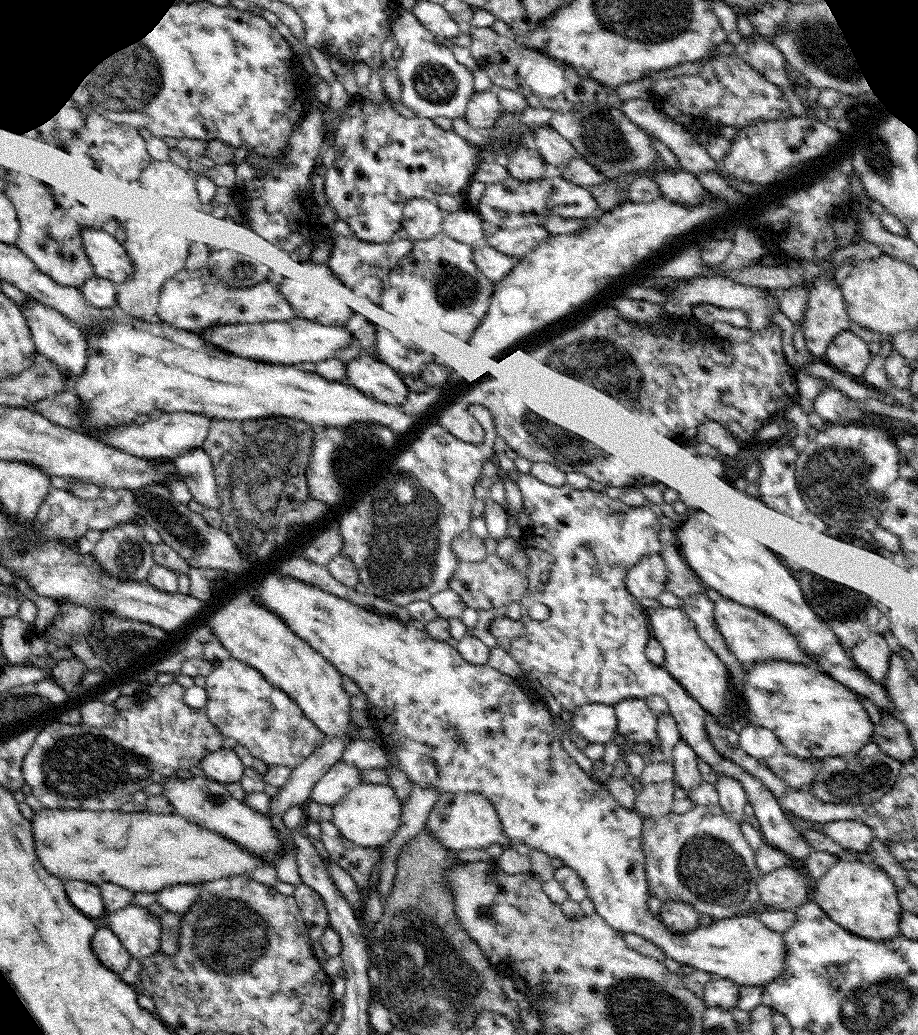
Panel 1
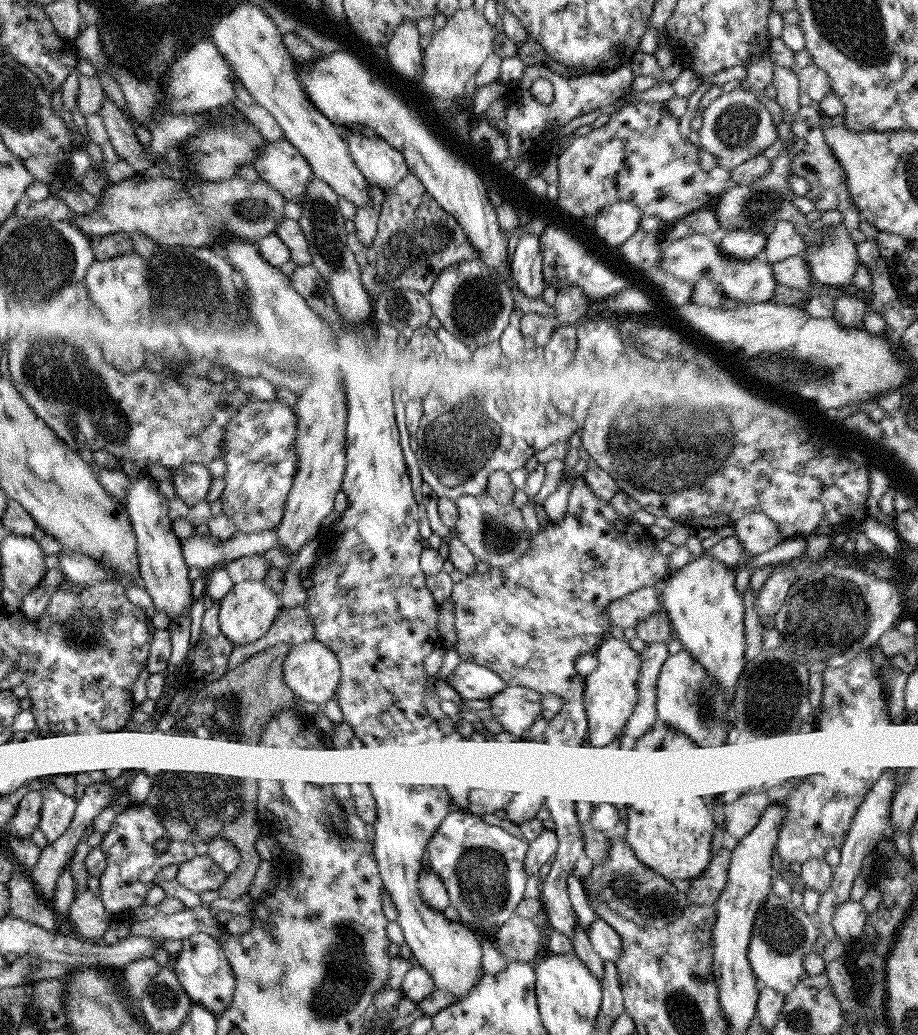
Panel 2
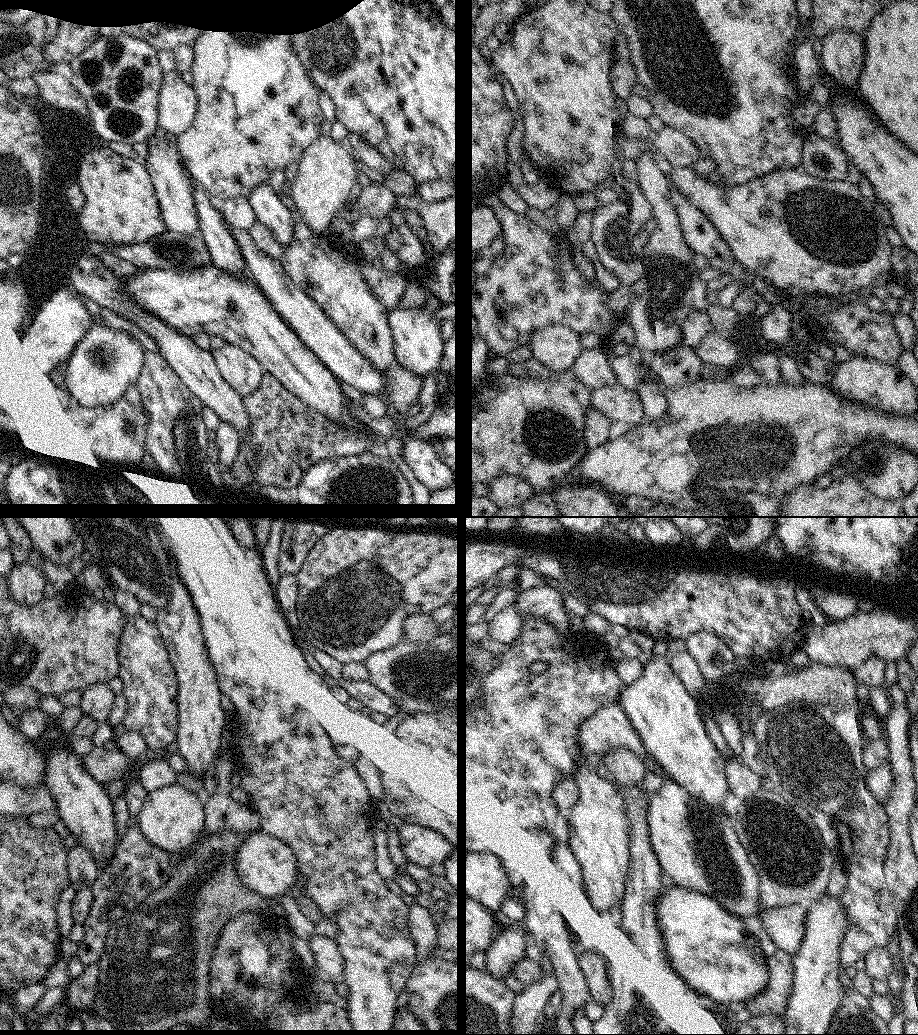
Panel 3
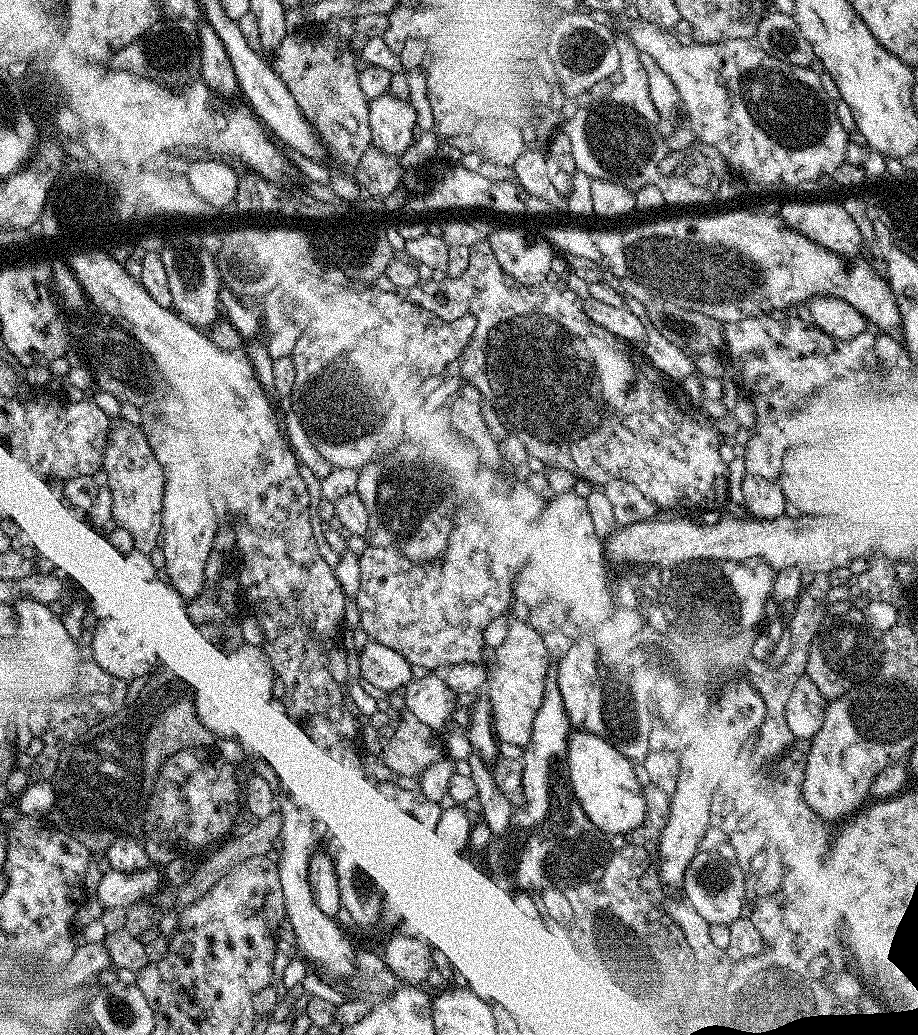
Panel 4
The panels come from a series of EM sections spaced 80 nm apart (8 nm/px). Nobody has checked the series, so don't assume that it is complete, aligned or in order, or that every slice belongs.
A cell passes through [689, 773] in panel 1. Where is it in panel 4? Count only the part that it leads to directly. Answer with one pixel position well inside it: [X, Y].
[435, 781]

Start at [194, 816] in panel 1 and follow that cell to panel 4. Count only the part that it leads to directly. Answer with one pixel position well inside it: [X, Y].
[43, 641]

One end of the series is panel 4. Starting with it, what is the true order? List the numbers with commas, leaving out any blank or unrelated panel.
4, 3, 2, 1

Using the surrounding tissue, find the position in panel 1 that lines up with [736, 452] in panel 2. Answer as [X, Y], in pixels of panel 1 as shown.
[654, 367]

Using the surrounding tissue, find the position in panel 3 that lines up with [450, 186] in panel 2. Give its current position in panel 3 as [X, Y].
[305, 387]

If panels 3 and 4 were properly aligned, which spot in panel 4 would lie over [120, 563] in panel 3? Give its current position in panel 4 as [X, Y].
[95, 360]

